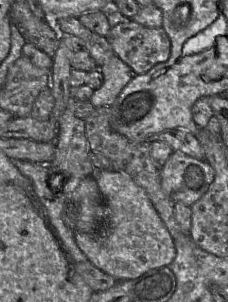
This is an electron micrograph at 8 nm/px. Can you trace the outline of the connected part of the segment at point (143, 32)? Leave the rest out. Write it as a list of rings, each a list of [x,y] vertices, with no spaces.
[[[133,19],[111,27],[107,40],[135,75],[145,74],[155,65],[166,62],[171,53],[170,39],[162,27],[145,27]]]

